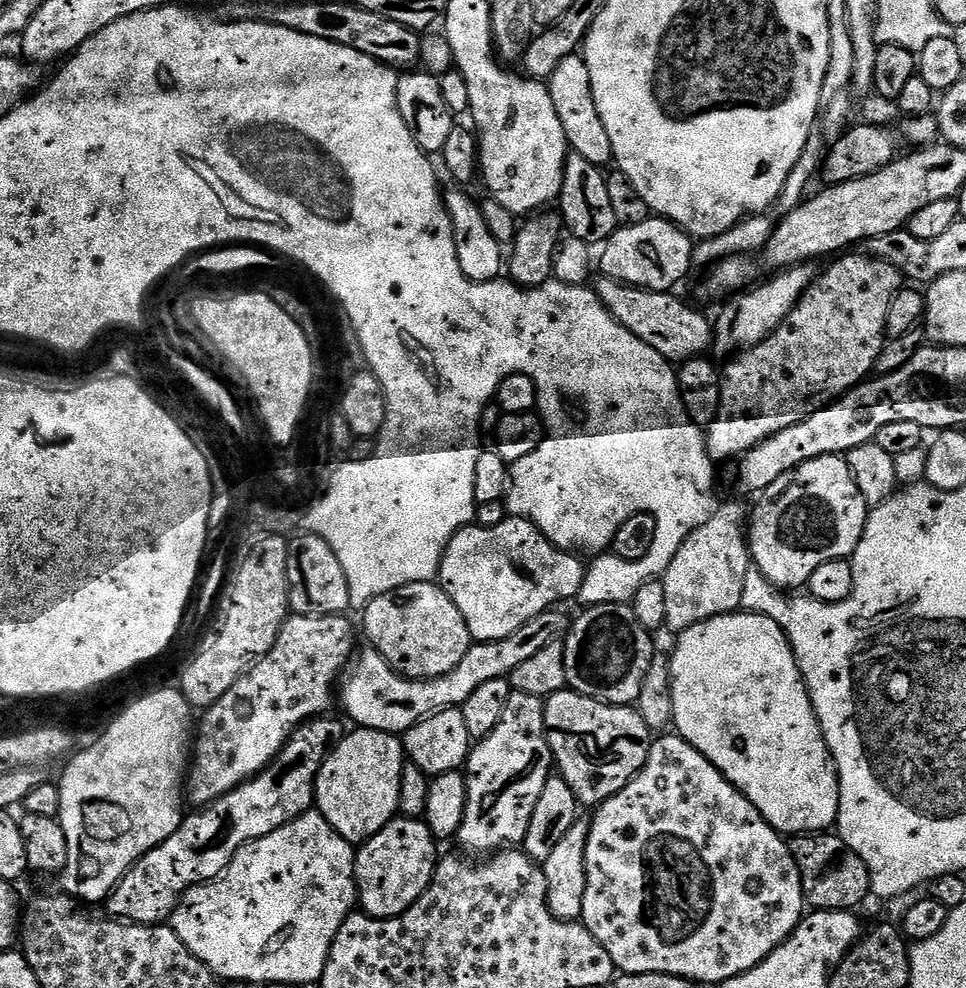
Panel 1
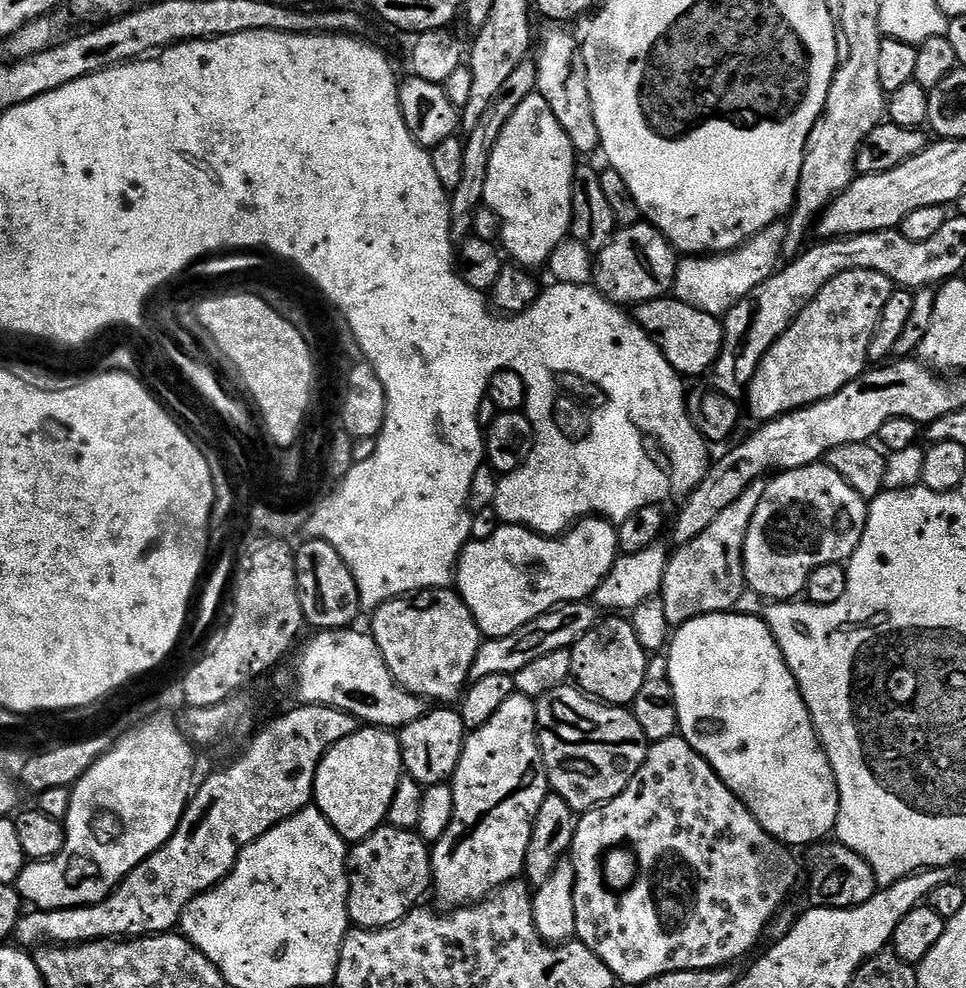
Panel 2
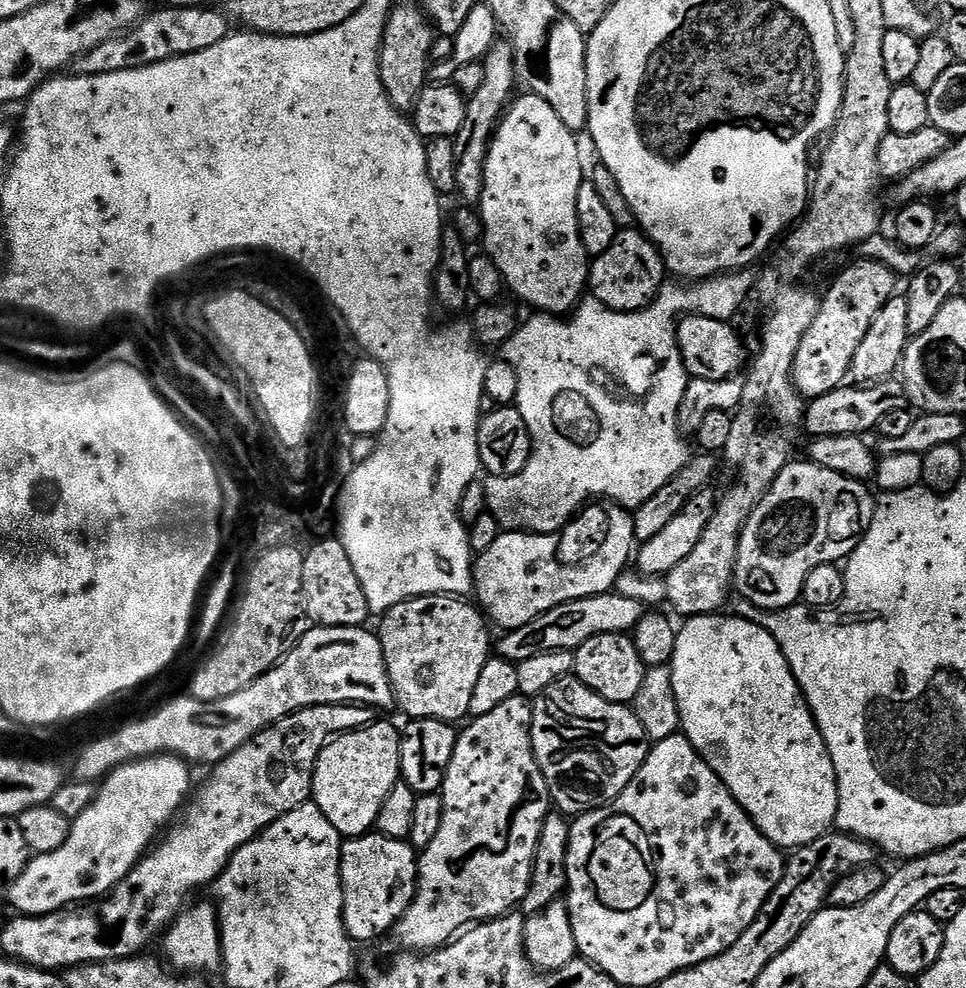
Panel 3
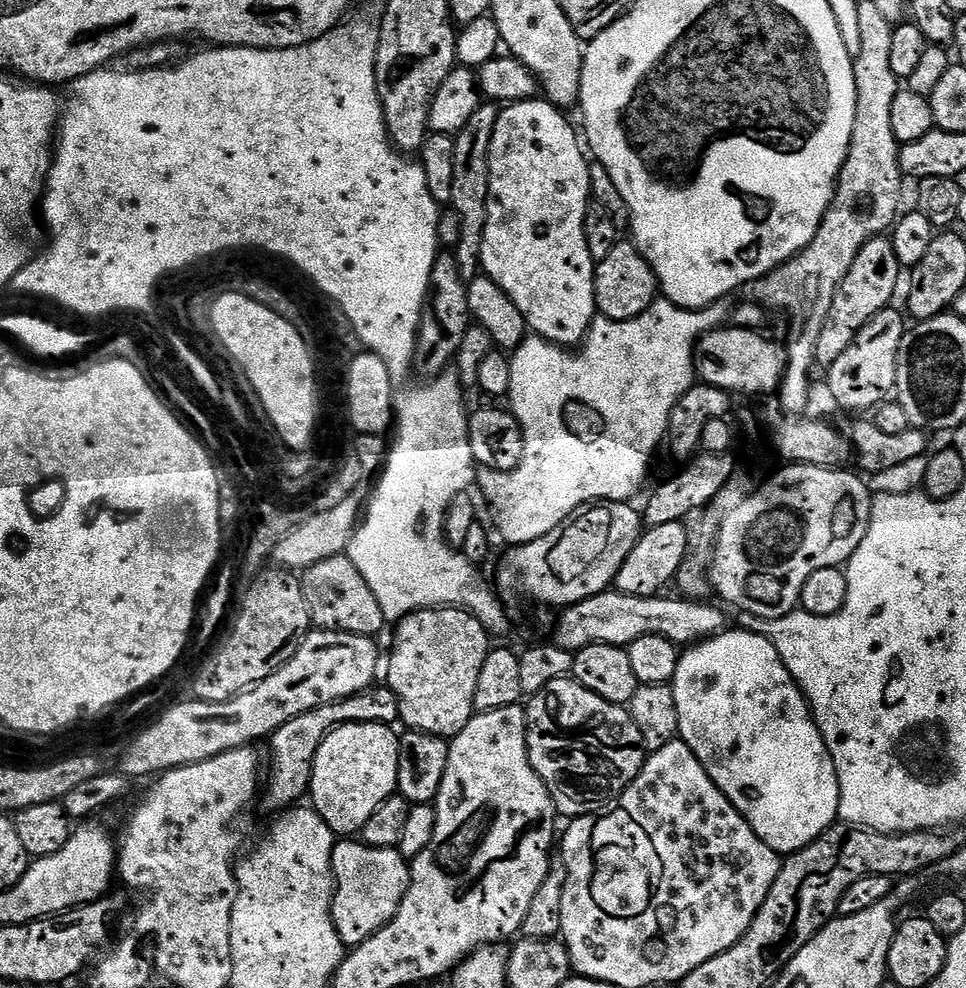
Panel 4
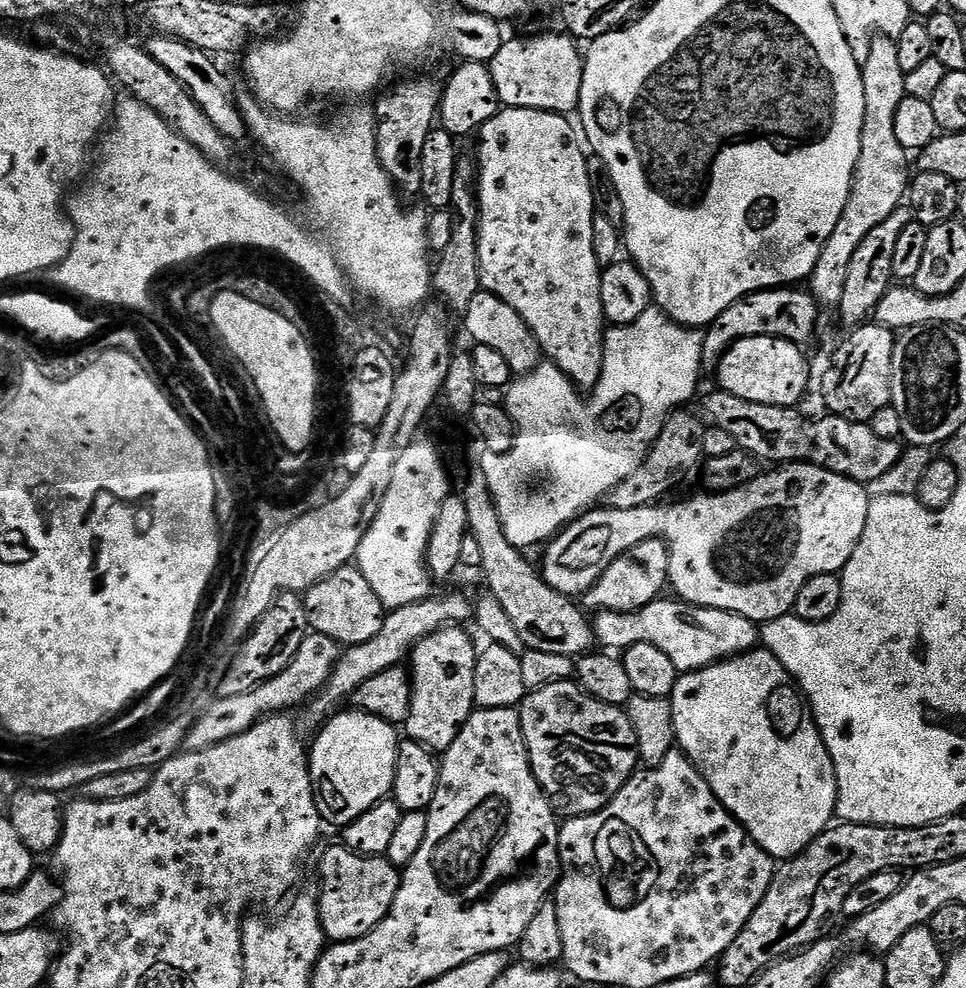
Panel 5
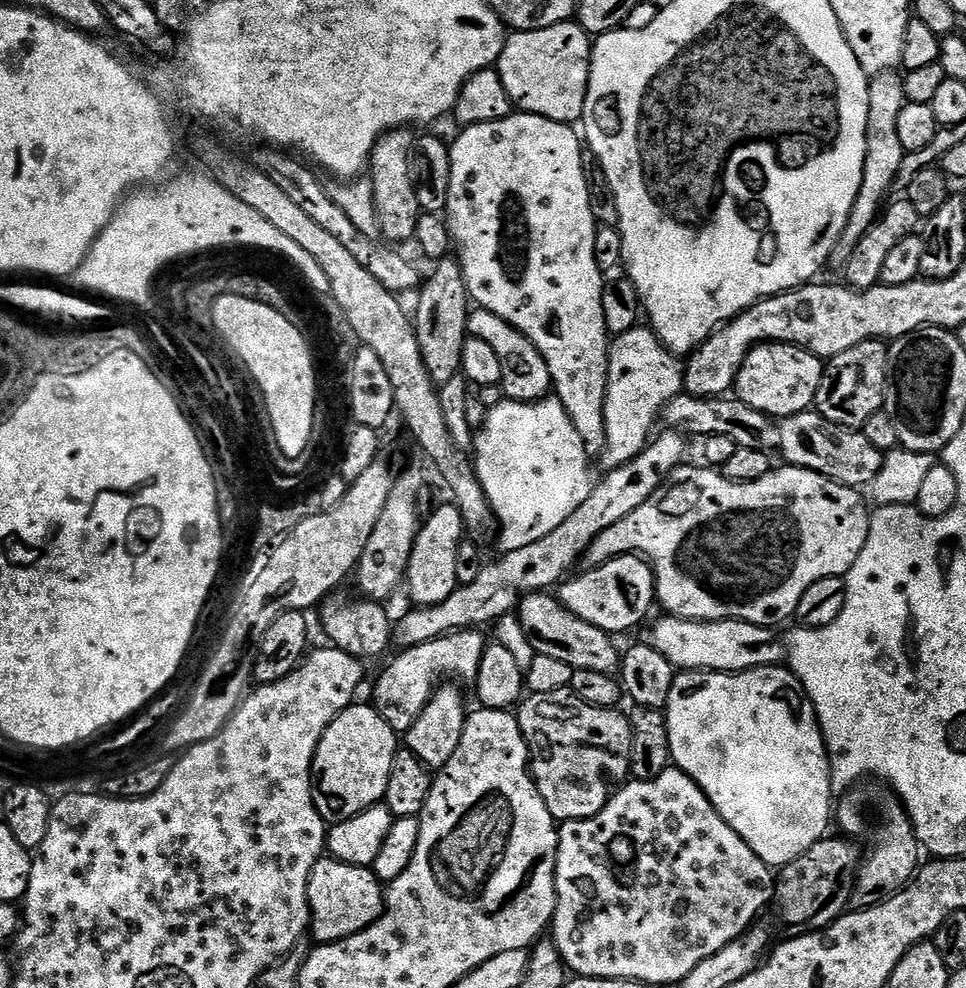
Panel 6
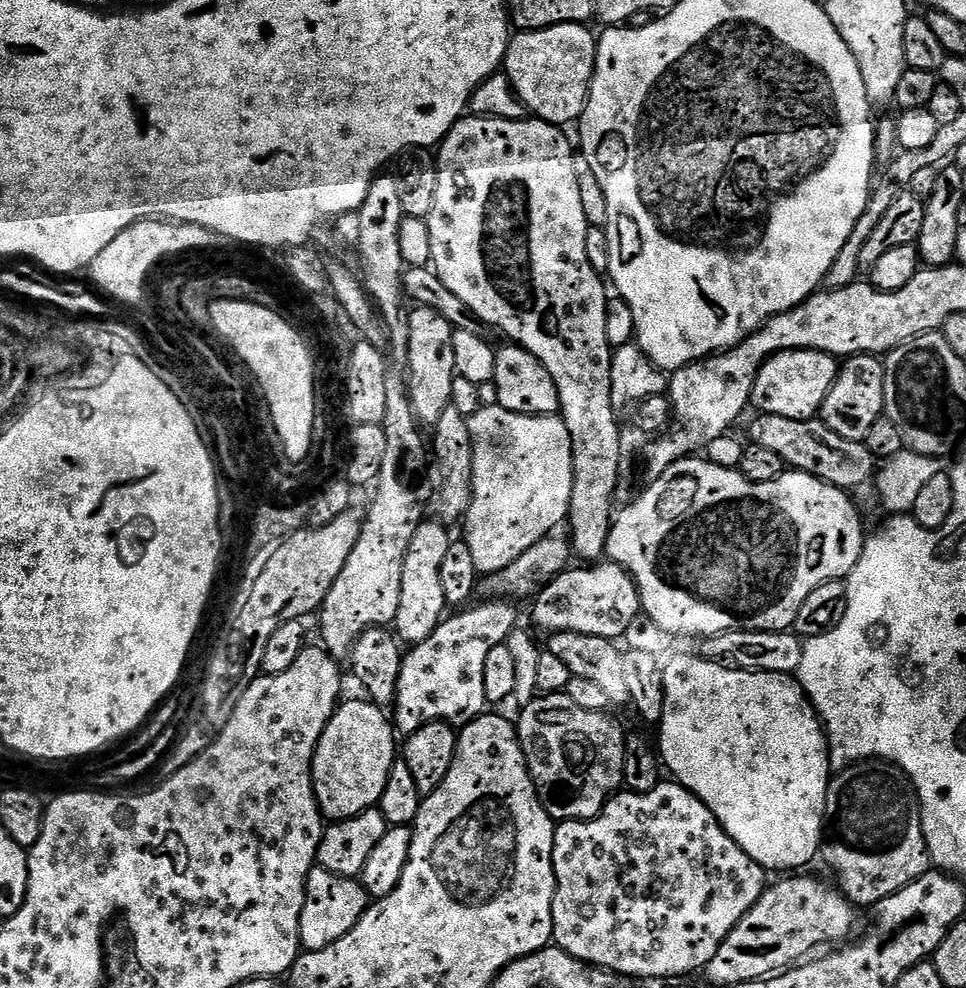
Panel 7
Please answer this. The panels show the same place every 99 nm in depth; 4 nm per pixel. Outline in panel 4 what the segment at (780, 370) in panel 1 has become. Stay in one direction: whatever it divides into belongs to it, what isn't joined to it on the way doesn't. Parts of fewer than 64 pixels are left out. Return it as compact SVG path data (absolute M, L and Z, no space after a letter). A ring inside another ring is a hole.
M877 238L866 242L862 250L858 250L858 258L854 258L854 266L850 266L850 274L842 278L838 290L834 294L834 302L830 306L830 314L826 318L826 326L822 326L822 334L816 343L816 359L827 366L835 362L840 354L854 342L858 330L878 314L878 310L889 307L896 296L896 287L902 284L902 269L898 262L898 254L894 254L891 239Z

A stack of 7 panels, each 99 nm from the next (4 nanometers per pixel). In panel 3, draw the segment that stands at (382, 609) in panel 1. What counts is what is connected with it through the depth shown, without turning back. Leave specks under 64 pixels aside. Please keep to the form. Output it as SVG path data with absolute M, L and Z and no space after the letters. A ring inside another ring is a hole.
M419 596L394 606L379 621L386 670L405 717L460 722L468 716L474 686L494 648L488 641L489 621L475 603L468 603L458 596Z

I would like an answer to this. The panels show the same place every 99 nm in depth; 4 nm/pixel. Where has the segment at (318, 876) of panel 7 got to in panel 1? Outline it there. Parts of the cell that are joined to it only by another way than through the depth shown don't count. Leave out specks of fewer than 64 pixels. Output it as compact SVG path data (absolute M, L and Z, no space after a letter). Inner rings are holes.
M394 818L356 848L356 898L359 911L379 920L401 916L430 886L438 863L438 841L420 818Z

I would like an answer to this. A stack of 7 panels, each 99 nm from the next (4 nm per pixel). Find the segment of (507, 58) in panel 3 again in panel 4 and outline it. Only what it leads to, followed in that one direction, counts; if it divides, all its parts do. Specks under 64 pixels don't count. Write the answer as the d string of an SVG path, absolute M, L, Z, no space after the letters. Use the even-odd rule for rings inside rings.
M492 102L481 103L480 108L462 126L462 130L454 137L454 182L450 193L452 203L451 211L458 214L462 234L458 238L454 255L458 262L458 270L467 282L472 280L481 271L480 255L484 241L484 227L488 217L488 195L490 194L490 142L494 138L494 126L498 122L500 112L497 105Z

